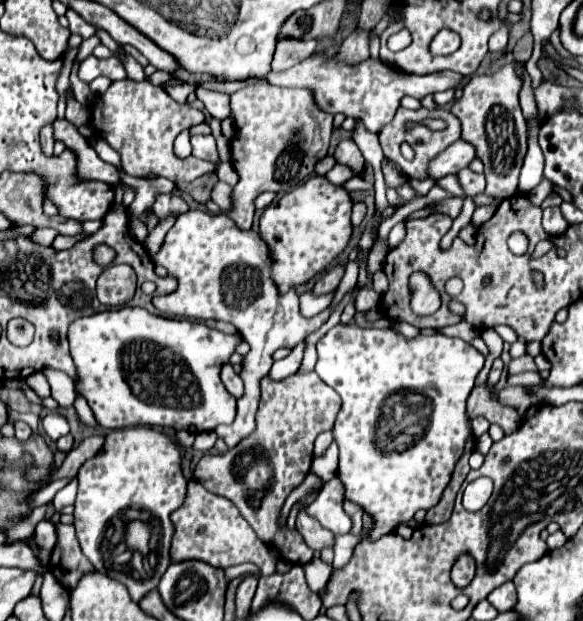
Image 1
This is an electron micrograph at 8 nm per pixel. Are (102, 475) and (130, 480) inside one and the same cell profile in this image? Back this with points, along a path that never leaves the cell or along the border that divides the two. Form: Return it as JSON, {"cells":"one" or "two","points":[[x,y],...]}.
{"cells":"one","points":[[117,473]]}

